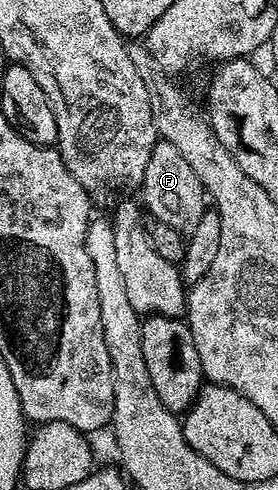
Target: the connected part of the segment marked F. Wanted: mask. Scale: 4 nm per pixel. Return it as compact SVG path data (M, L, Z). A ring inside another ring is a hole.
M158 140L153 147L153 155L149 155L149 167L145 167L145 175L141 186L142 204L146 212L161 223L169 223L173 231L190 235L201 223L201 215L205 208L205 187L197 179L193 167L189 167L189 159L181 155L181 151L172 141Z

